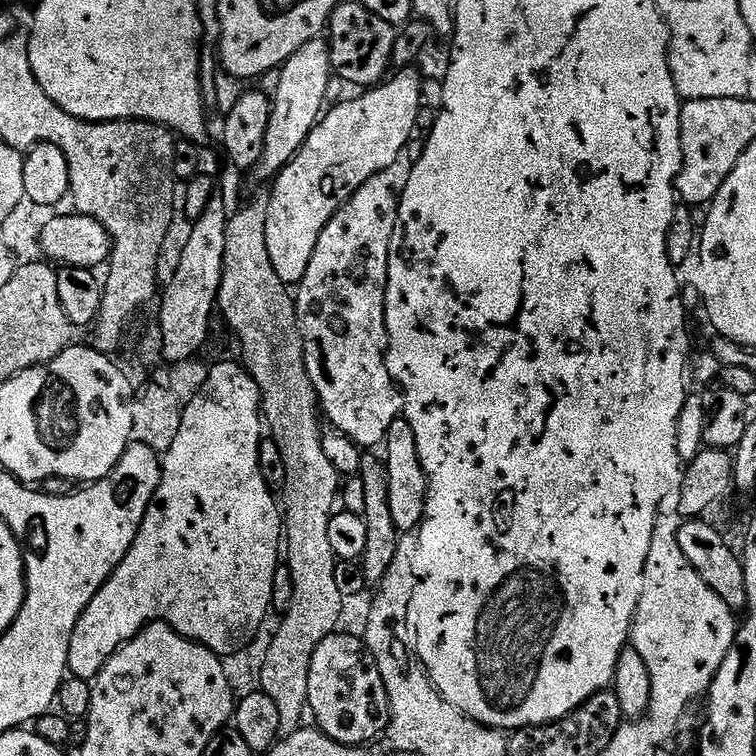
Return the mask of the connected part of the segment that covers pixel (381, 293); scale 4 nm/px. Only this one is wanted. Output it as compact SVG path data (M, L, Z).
M381 174L370 178L358 189L355 194L342 205L330 218L330 222L322 230L318 238L318 246L314 246L314 254L310 258L310 266L306 266L306 274L301 278L298 287L294 292L294 303L296 305L296 322L298 325L298 335L300 347L304 353L304 369L308 371L308 377L312 383L312 389L316 392L316 399L322 405L322 416L328 420L333 429L346 435L353 443L364 450L372 450L375 444L385 443L390 426L402 412L402 392L394 383L392 375L388 372L388 361L386 359L386 349L390 339L390 330L386 326L384 317L384 303L386 302L386 290L389 287L388 261L394 252L394 237L398 232L398 217L400 215L400 205L398 203L398 193L391 188L387 175Z

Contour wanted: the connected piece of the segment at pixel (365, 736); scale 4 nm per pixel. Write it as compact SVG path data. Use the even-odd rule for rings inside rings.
M333 634L314 650L308 679L308 708L319 728L340 744L364 746L388 727L388 691L368 645L359 635Z

